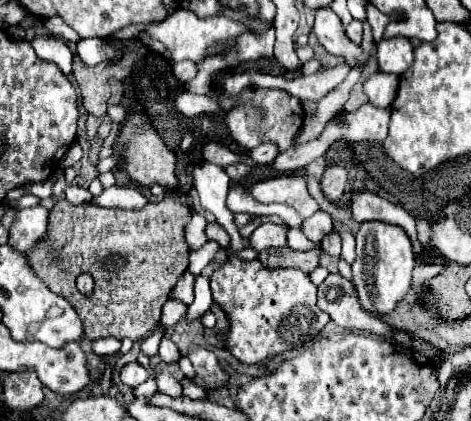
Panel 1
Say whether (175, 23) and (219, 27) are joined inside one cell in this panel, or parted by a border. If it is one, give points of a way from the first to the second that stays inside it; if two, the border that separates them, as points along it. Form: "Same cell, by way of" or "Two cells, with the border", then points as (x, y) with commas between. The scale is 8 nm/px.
Same cell, by way of (219, 29)

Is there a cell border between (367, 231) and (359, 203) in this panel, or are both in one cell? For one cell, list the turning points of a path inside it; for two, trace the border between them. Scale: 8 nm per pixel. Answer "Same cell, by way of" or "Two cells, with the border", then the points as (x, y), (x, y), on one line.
Two cells, with the border (360, 223), (365, 221), (382, 221), (400, 226), (400, 228), (406, 231), (407, 237), (411, 238), (417, 257)

